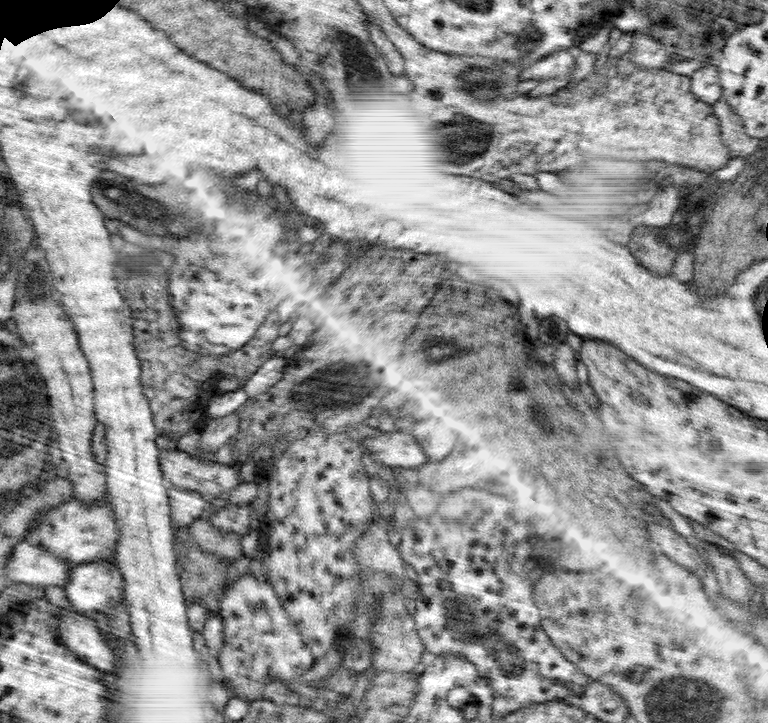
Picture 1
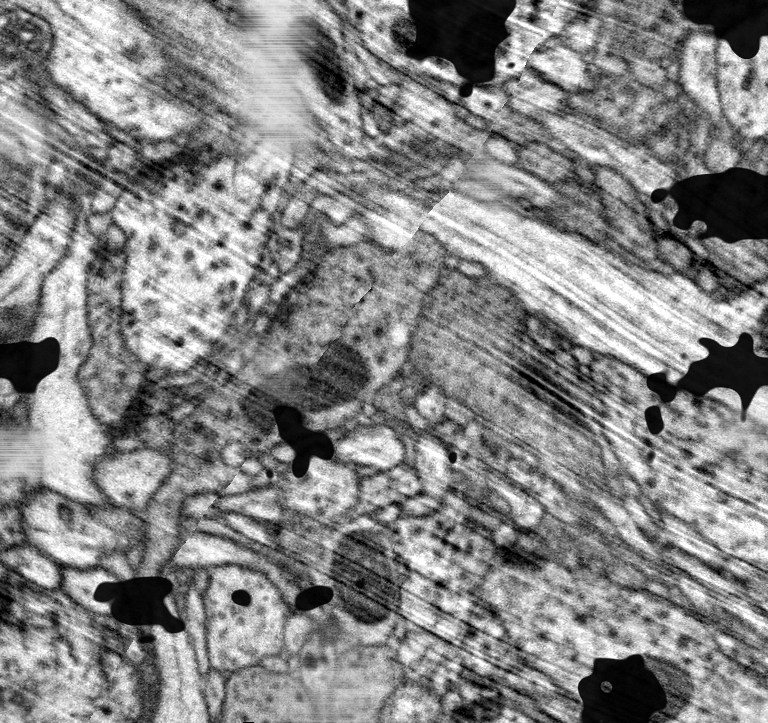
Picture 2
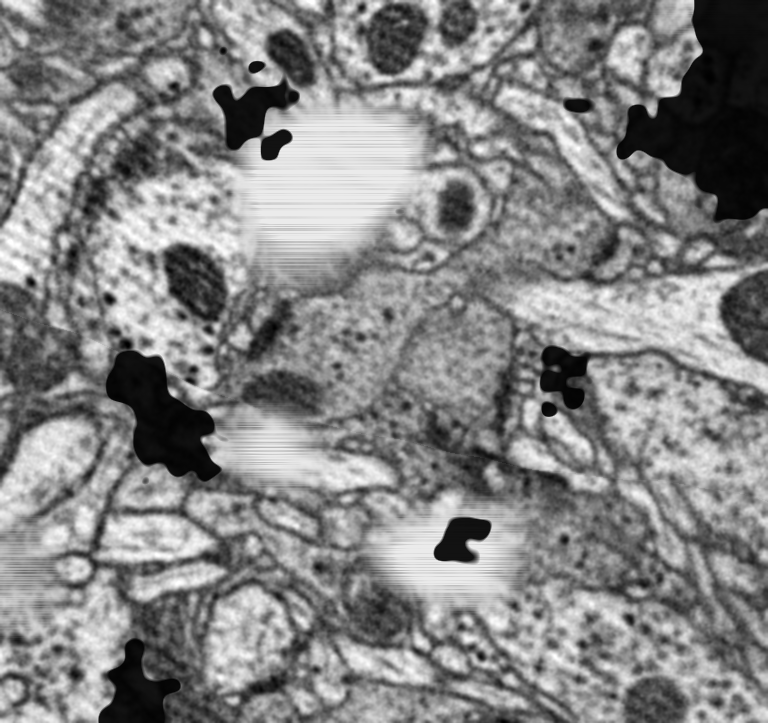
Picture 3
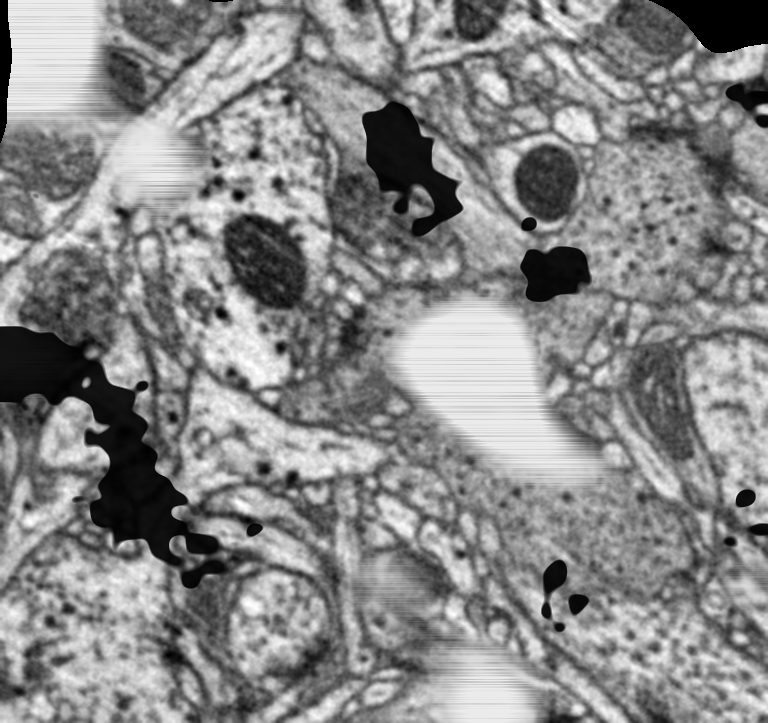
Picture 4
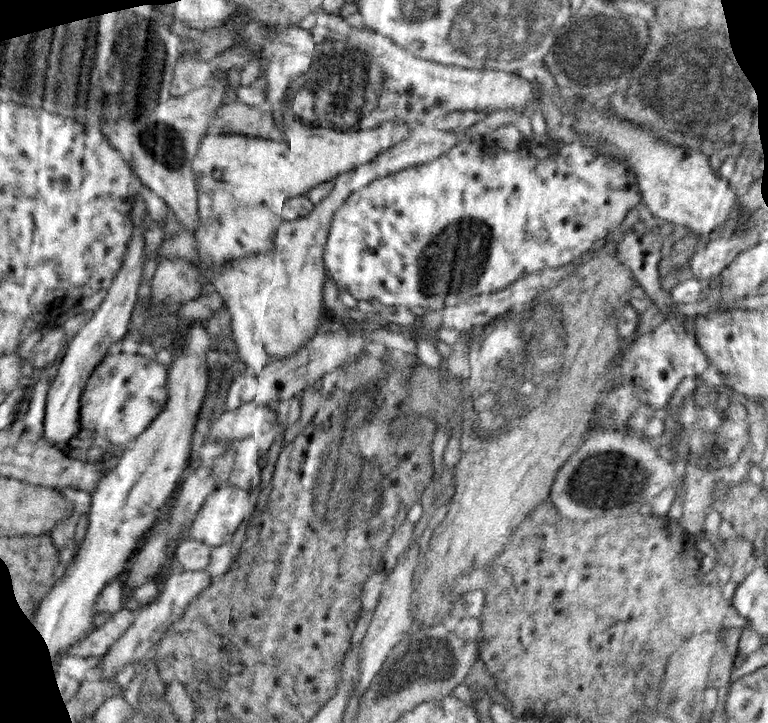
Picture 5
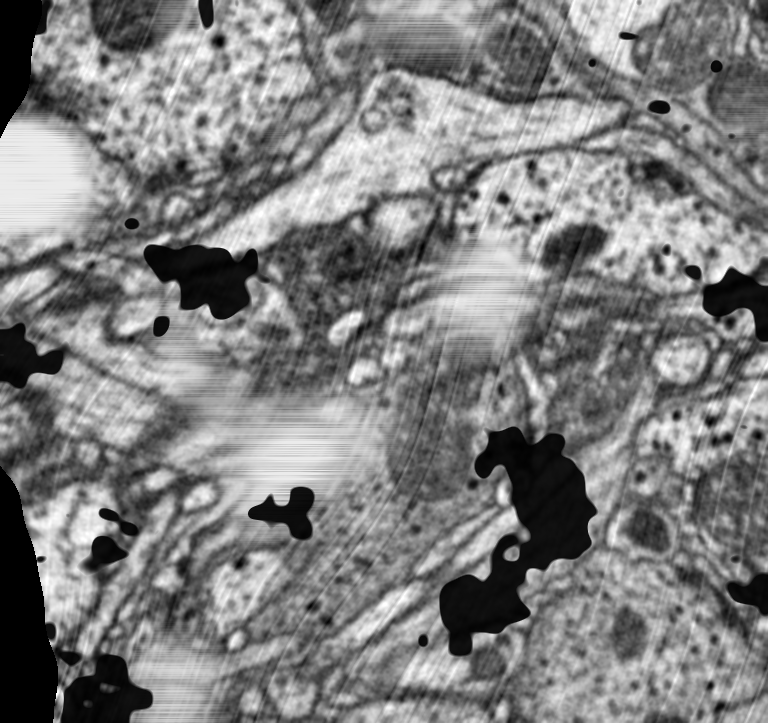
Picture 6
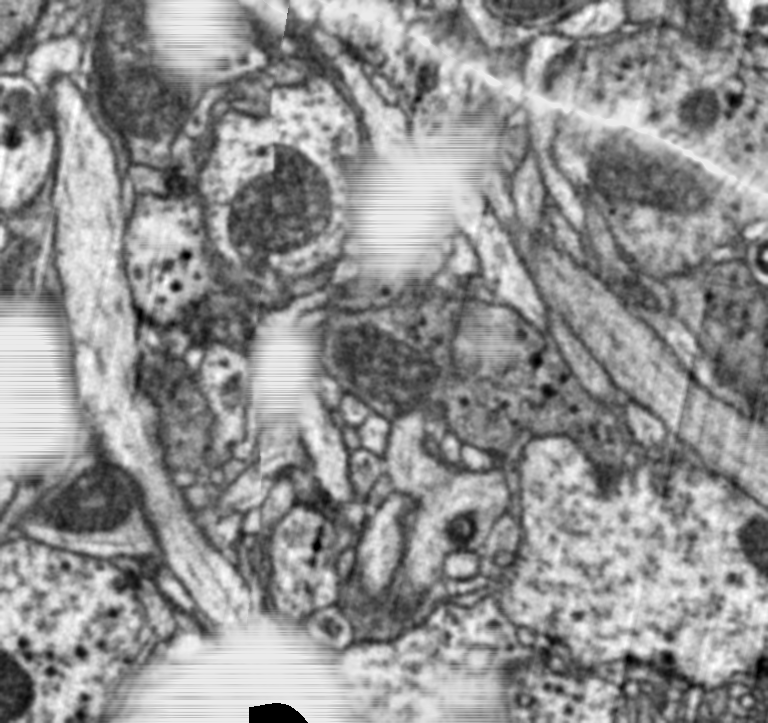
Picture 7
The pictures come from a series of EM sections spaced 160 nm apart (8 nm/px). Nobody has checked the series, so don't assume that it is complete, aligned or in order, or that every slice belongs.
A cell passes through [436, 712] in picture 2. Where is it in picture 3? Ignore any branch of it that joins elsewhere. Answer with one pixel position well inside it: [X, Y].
[446, 656]

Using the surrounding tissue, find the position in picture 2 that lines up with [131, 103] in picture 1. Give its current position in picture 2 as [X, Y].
[132, 75]

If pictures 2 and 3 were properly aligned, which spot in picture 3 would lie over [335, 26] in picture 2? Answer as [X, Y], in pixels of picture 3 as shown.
[319, 46]

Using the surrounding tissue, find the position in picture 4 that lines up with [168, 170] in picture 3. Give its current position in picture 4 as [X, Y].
[242, 155]

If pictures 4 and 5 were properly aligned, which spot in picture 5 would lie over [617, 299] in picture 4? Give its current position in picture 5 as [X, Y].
[485, 596]

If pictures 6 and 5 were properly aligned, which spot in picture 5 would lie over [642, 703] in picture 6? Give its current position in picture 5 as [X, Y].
[606, 655]

